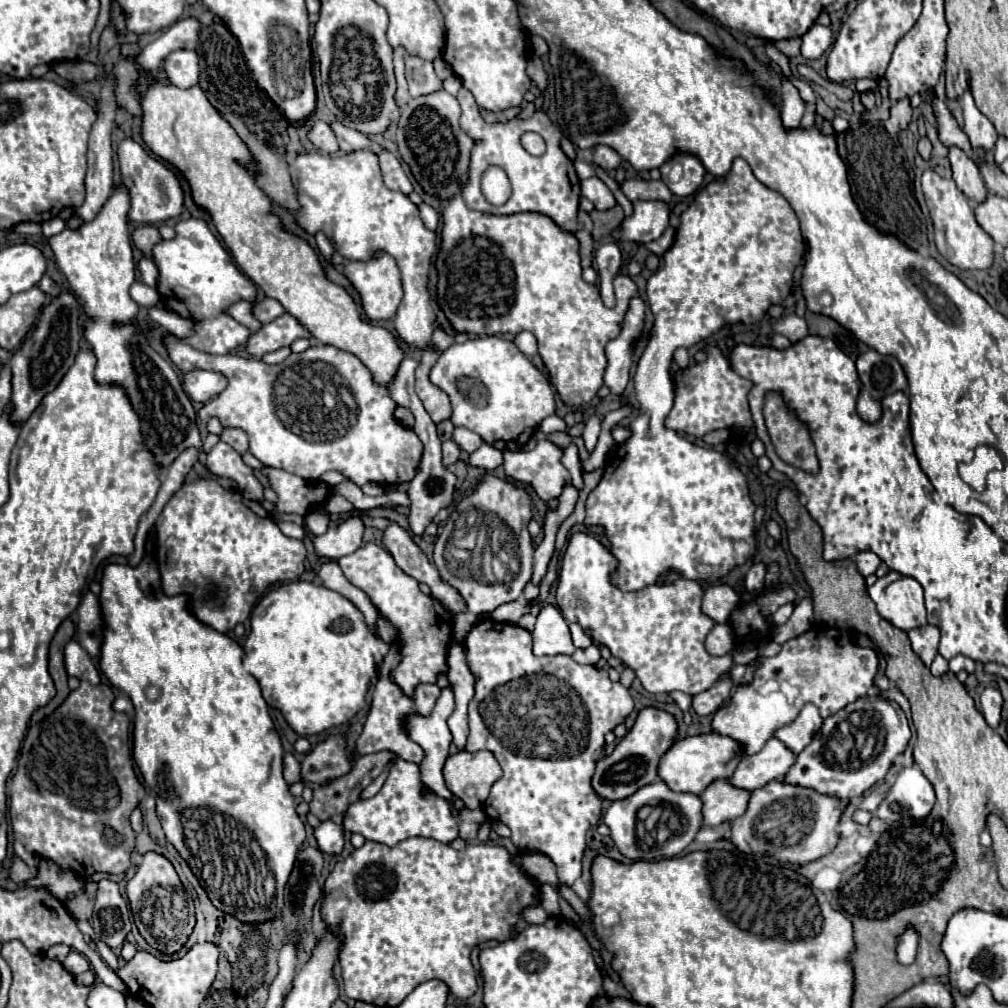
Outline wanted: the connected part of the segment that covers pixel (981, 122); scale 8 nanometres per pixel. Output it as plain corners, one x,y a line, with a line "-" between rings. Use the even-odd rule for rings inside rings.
967,86
967,90
961,96
961,106
963,106
963,116
965,116
965,134
971,140
971,146
975,148
983,148
983,150
991,150
995,146
997,140
997,130
991,124
991,120
979,112
979,108
975,106
975,100
971,96
971,88

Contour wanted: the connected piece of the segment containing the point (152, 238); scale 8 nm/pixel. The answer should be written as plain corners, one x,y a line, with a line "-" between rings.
139,226
133,232
133,244
147,256
151,258
151,248
161,240
161,234
155,226

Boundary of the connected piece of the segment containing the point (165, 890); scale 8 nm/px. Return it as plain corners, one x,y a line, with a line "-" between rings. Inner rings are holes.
147,852
143,856
137,874
127,882
127,898
135,918
135,926
151,948
167,956
173,956
183,948
195,926
193,900
189,894
185,894
173,864
165,856
157,852

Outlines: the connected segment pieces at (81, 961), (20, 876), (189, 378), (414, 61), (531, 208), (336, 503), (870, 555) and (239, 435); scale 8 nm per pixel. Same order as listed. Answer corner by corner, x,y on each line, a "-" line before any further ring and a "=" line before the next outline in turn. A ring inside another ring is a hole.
71,950
71,952
67,954
67,958
63,960
63,966
65,966
65,970
69,970
73,976
77,976
77,974
89,970
89,960
87,960
81,952
=
13,858
13,866
11,866
11,880
15,882
15,884
21,884
21,882
27,882
27,880
31,880
31,878
35,878
35,874
33,872
29,872
29,868
27,868
27,864
21,860
21,858
=
191,370
183,374
183,390
193,402
209,402
227,388
227,378
213,370
=
407,54
405,56
405,68
407,68
405,78
409,82
409,94
413,98
437,92
441,88
441,80
435,76
431,62
427,62
419,56
=
461,88
457,94
457,100
461,104
461,128
463,132
467,132
469,138
479,140
473,150
471,150
471,164
469,164
469,178
463,184
461,196
467,202
467,206
471,210
479,210
479,212
487,212
487,214
519,214
519,212
539,212
543,216
549,216
561,230
569,230
575,232
575,226
567,226
569,218
577,216
579,210
579,178
575,174
573,162
563,154
563,150
559,148
559,140
561,140
561,132
557,130
557,126
551,122
551,118
545,112
535,112
531,118
527,120
509,120
505,124
495,122
495,124
487,124
483,122
477,102
473,98
473,94
467,88
-
523,132
537,132
545,138
547,142
547,150
543,156
531,156
523,146
521,146
521,134
-
497,164
501,166
513,186
513,194
511,198
503,204
503,206
493,206
489,204
479,188
479,180
481,174
491,166
=
333,494
333,496
329,496
329,500
325,502
325,510
327,512
331,512
331,514
341,514
341,512
351,512
355,506
347,500
347,498
343,498
343,496
339,496
339,494
=
859,552
857,554
857,568
863,576
869,576
869,574
875,574
877,566
881,564
879,556
875,552
=
223,428
221,440
231,444
239,454
247,452
247,446
249,446
247,444
247,434
243,434
243,430
239,430
239,428

